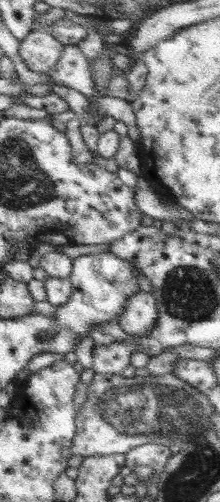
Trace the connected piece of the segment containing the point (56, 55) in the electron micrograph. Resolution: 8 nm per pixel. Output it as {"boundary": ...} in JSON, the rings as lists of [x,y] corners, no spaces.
{"boundary":[[[33,30],[21,44],[21,56],[35,72],[49,72],[63,58],[67,46],[47,30]]]}

